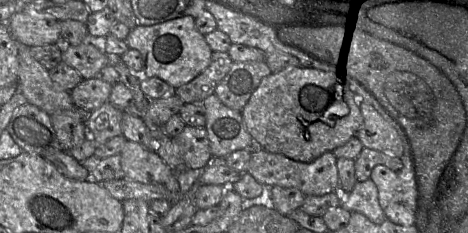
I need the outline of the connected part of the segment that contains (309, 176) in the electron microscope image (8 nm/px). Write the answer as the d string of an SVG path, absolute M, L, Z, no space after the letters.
M254 145L247 172L264 186L296 188L305 196L321 196L339 190L337 157L330 151L325 152L312 162L303 163L284 155L267 152Z

